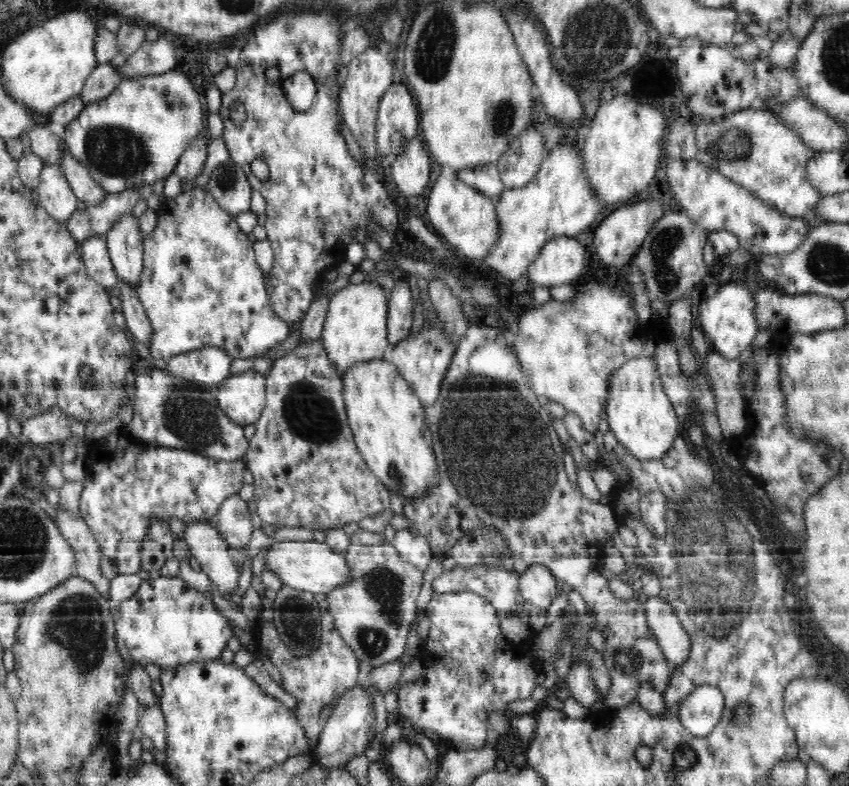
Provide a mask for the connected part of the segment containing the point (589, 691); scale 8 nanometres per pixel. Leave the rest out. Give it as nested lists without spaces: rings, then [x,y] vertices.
[[[571,663],[565,681],[570,688],[572,698],[588,710],[600,698],[592,671],[586,663]]]

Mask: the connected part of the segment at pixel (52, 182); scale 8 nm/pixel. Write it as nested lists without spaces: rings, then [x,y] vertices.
[[[44,163],[42,167],[39,185],[37,186],[39,194],[38,204],[40,208],[45,209],[47,214],[60,222],[70,220],[70,216],[74,216],[77,211],[78,197],[72,192],[70,183],[66,181],[66,175],[62,171],[60,165]]]

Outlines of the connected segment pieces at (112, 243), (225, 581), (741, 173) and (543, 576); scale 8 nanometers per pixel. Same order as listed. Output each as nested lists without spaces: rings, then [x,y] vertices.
[[[133,212],[115,221],[107,230],[105,241],[117,279],[136,288],[144,264],[144,236]]]
[[[208,521],[190,522],[185,526],[185,541],[190,555],[199,562],[221,595],[230,594],[238,588],[240,571],[236,565],[233,551],[223,540],[217,528]]]
[[[748,107],[726,116],[723,120],[711,120],[710,122],[699,122],[695,126],[696,143],[698,143],[698,161],[704,165],[718,169],[722,175],[736,184],[744,187],[748,193],[754,193],[760,197],[765,204],[771,204],[775,210],[788,213],[792,217],[802,217],[806,223],[810,223],[814,228],[817,205],[822,193],[808,181],[806,166],[810,158],[814,156],[816,150],[808,147],[798,135],[798,132],[790,129],[776,113],[768,109],[758,109]]]
[[[532,563],[519,576],[519,591],[525,601],[542,608],[546,614],[547,607],[558,592],[557,581],[546,566],[540,563]]]

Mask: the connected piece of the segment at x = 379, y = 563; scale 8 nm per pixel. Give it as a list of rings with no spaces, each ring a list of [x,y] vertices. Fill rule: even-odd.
[[[391,543],[378,546],[351,544],[344,554],[350,567],[350,580],[326,594],[324,609],[334,617],[336,629],[356,653],[358,661],[373,667],[396,661],[406,654],[406,638],[410,631],[409,624],[416,614],[416,599],[422,586],[423,572],[410,561],[403,560]]]

